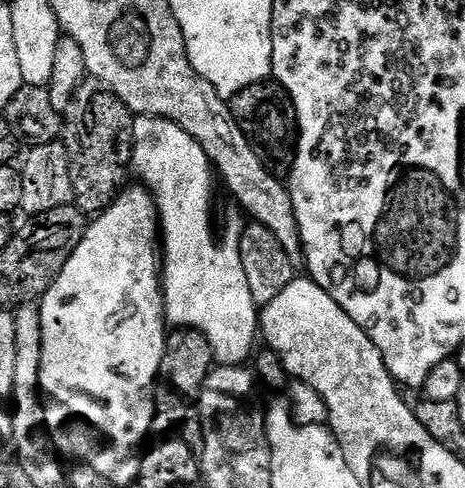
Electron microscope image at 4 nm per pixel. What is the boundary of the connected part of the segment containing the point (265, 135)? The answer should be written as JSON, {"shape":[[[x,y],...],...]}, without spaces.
{"shape":[[[263,81],[237,91],[229,104],[231,113],[238,118],[240,129],[246,132],[251,143],[258,148],[262,162],[275,175],[285,176],[298,151],[298,114],[290,94],[276,81]]]}

